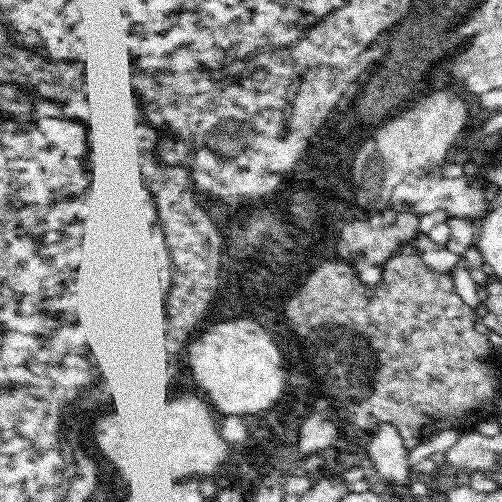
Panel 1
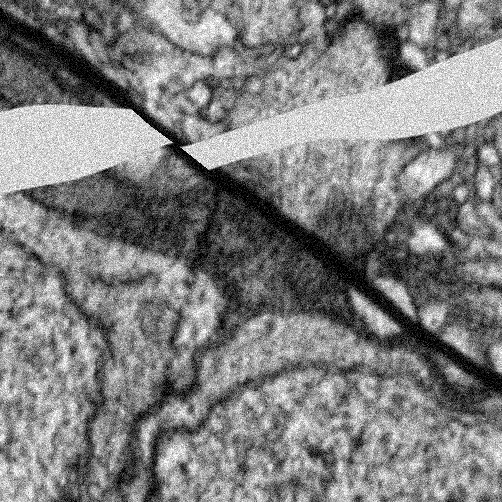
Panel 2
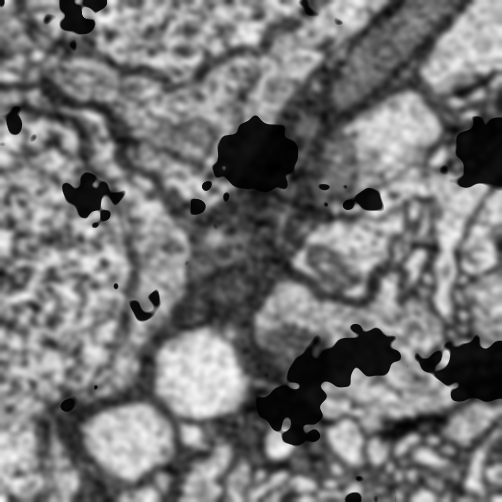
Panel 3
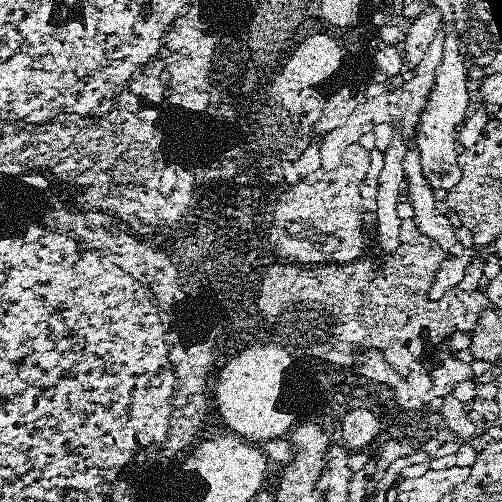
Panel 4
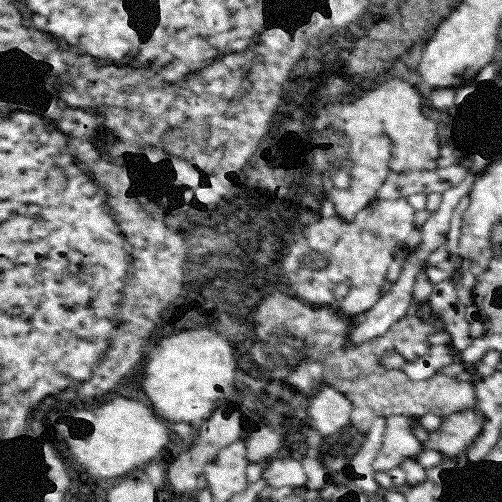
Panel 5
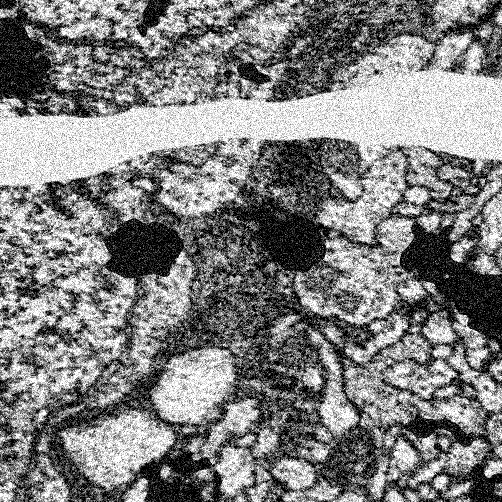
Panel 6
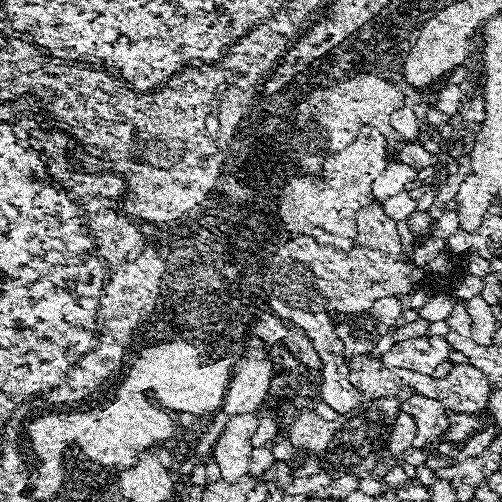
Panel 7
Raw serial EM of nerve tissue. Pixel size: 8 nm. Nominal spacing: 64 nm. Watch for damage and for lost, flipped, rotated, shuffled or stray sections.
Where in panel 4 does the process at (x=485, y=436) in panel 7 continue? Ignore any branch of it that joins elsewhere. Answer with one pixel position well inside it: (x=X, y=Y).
(x=489, y=389)

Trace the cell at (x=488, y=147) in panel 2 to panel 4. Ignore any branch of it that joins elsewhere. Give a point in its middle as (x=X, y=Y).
(x=467, y=457)

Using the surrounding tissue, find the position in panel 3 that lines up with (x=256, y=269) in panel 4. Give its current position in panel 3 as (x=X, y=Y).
(x=264, y=282)

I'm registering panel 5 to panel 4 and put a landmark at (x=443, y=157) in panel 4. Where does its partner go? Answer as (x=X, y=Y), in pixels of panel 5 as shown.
(x=479, y=246)

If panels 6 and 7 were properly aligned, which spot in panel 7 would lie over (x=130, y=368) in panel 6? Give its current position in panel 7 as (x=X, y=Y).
(x=102, y=363)

